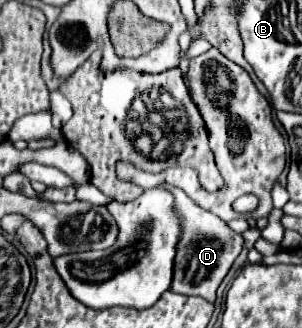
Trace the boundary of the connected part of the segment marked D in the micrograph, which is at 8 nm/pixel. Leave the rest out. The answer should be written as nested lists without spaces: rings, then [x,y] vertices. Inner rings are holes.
[[[167,187],[167,189],[175,195],[175,211],[179,211],[179,215],[183,215],[183,235],[179,235],[171,291],[183,293],[183,295],[199,295],[213,303],[217,287],[221,285],[223,277],[227,275],[233,261],[237,259],[237,255],[243,249],[243,237],[239,233],[235,233],[217,215],[195,205],[179,189],[175,189],[175,187],[173,189]]]

